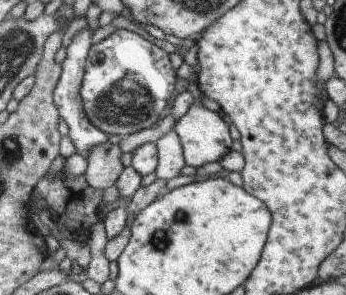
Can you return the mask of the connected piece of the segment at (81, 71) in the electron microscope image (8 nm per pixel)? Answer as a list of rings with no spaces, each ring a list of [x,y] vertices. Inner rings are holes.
[[[86,28],[82,34],[76,34],[72,44],[68,46],[68,56],[66,60],[62,62],[64,66],[64,72],[62,72],[62,78],[58,82],[58,88],[56,88],[56,106],[64,118],[64,122],[68,124],[68,134],[76,146],[76,154],[82,154],[82,156],[90,156],[90,150],[98,144],[106,144],[110,134],[106,134],[102,128],[98,128],[90,118],[88,118],[88,112],[86,112],[86,106],[84,106],[84,96],[82,96],[82,86],[84,86],[84,76],[86,76],[86,70],[88,70],[88,58],[90,58],[90,50],[92,50],[92,32]]]

